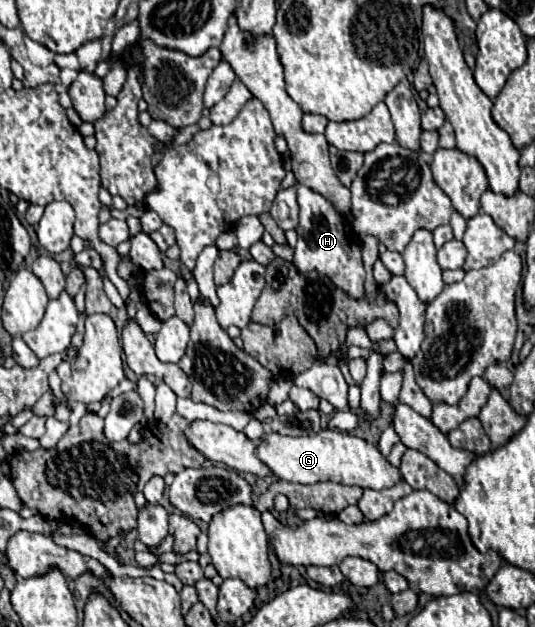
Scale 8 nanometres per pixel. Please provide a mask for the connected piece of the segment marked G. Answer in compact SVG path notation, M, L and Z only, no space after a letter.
M269 430L261 436L261 446L257 446L255 454L279 480L285 482L317 484L329 480L347 486L383 490L403 480L399 468L391 466L375 444L337 430L321 430L315 436L305 438L291 438Z

